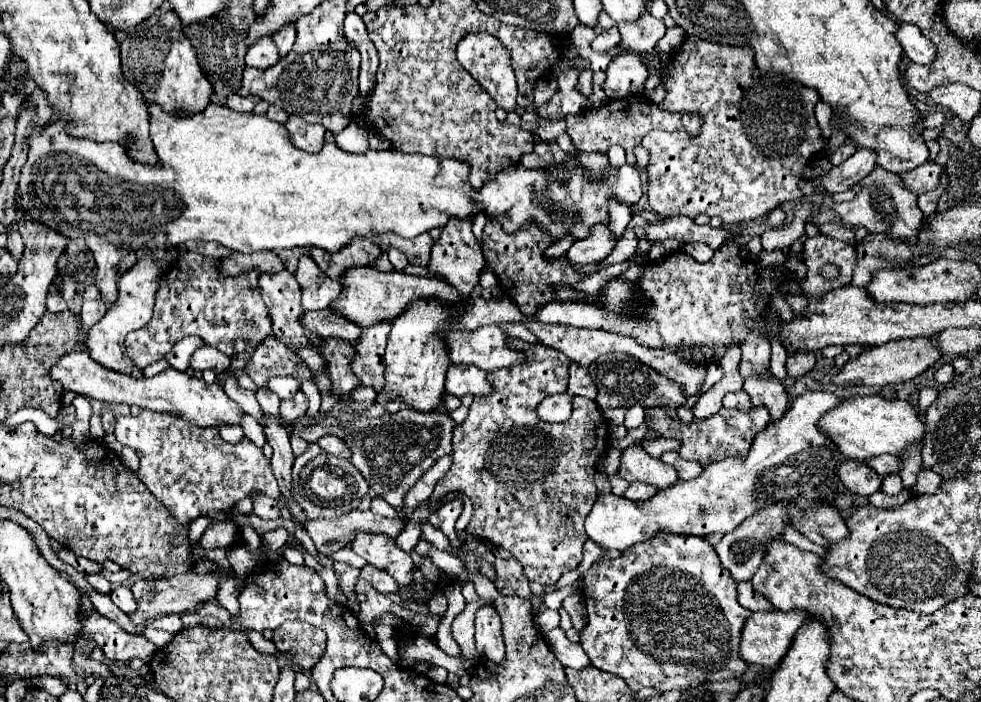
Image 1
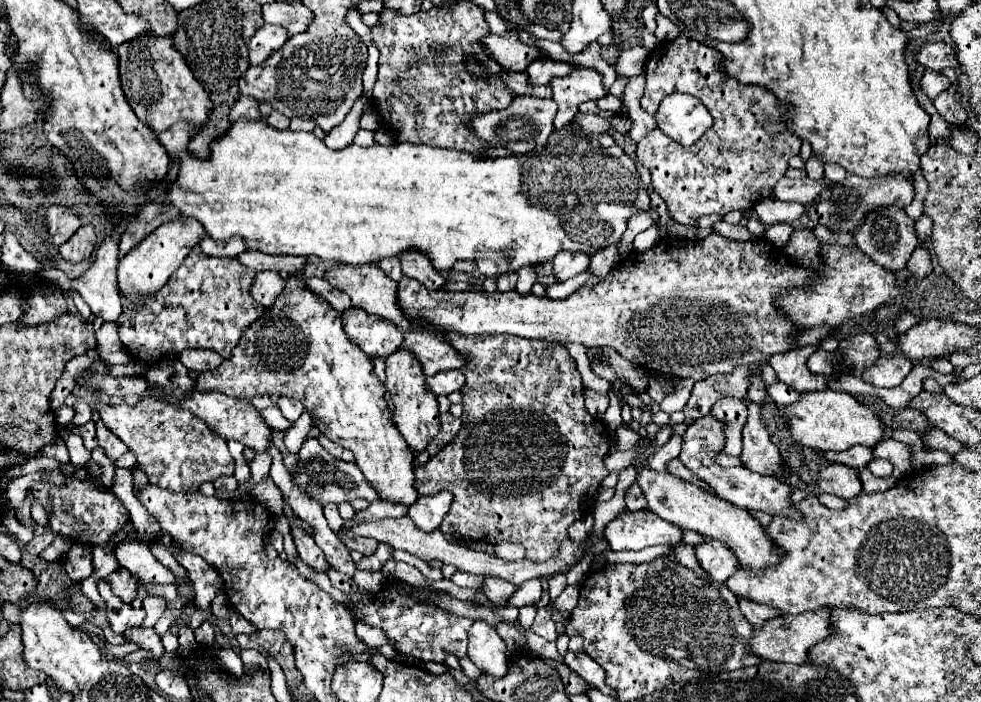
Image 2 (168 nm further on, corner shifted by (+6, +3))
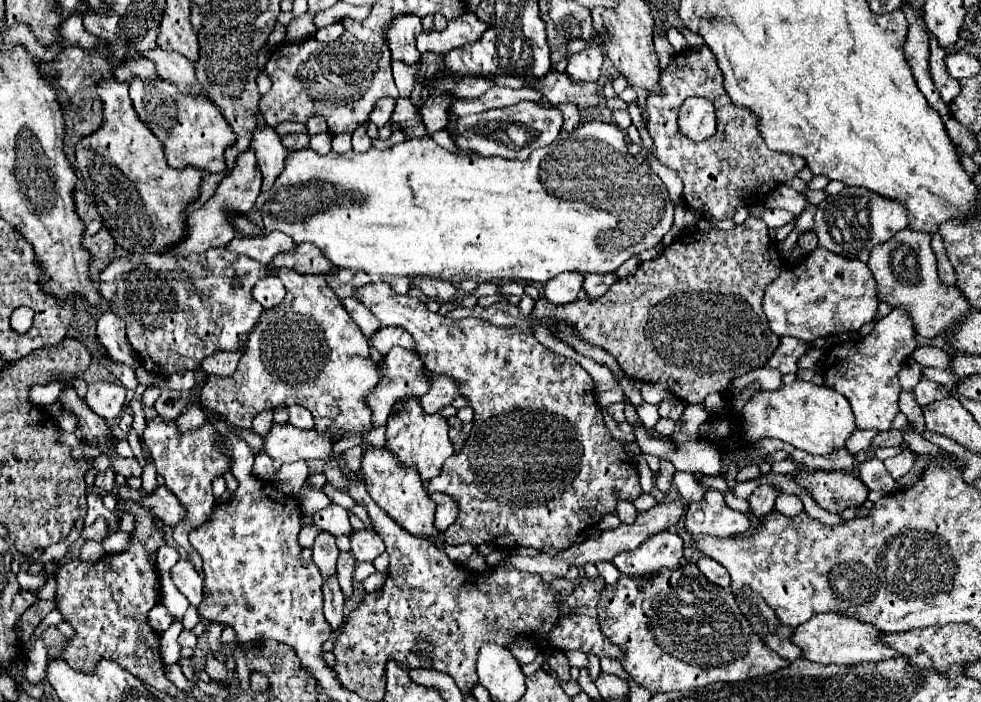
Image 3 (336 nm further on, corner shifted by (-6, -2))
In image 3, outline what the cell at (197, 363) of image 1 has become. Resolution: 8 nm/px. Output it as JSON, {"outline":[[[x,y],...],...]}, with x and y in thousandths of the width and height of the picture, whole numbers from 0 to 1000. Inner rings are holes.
{"outline":[[[249,491],[245,497],[245,503],[218,503],[214,509],[210,509],[206,514],[206,523],[212,534],[222,534],[222,537],[232,537],[234,531],[239,531],[245,509],[249,503]]]}

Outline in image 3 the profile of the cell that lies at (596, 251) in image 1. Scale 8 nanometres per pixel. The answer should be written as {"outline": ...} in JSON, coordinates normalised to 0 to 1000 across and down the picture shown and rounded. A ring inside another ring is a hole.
{"outline":[[[573,389],[557,403],[555,426],[563,429],[565,434],[577,434],[581,429],[587,429],[589,415],[593,412],[593,400],[593,389]]]}

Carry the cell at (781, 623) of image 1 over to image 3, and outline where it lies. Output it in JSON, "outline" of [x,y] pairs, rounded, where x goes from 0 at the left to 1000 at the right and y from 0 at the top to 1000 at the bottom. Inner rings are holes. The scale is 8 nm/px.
{"outline":[[[836,873],[834,879],[822,885],[820,890],[815,890],[809,905],[807,913],[818,925],[820,939],[830,942],[830,944],[838,944],[838,947],[846,947],[846,944],[864,944],[864,947],[873,947],[873,944],[895,944],[901,939],[911,939],[915,936],[913,925],[907,925],[899,910],[897,910],[897,899],[891,896],[891,890],[875,885],[875,882],[866,882],[862,876],[854,876],[854,873]]]}

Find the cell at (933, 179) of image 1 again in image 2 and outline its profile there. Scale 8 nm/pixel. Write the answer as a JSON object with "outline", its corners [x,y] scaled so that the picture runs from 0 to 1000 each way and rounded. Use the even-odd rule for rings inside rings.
{"outline":[[[864,248],[858,259],[854,259],[848,268],[848,285],[838,285],[832,293],[824,296],[824,308],[830,319],[840,319],[852,330],[869,330],[873,325],[873,319],[881,311],[883,302],[895,296],[895,293],[915,293],[922,296],[930,288],[932,282],[932,254],[924,254],[924,251],[895,251],[891,256],[887,254],[879,254],[879,251],[871,251]]]}

